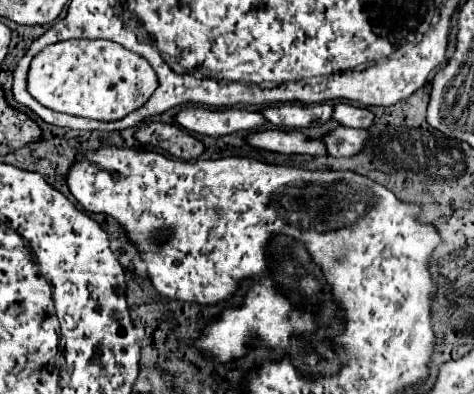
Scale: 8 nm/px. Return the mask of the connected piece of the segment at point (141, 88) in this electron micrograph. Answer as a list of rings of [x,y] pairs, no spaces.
[[[63,40],[33,56],[27,74],[27,92],[45,108],[93,120],[119,120],[141,108],[159,86],[151,64],[111,40]]]

